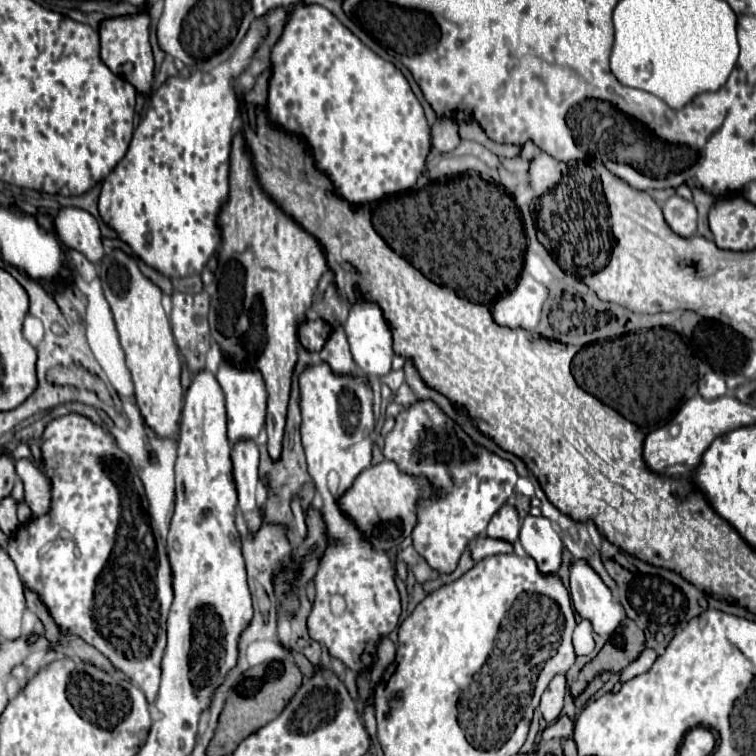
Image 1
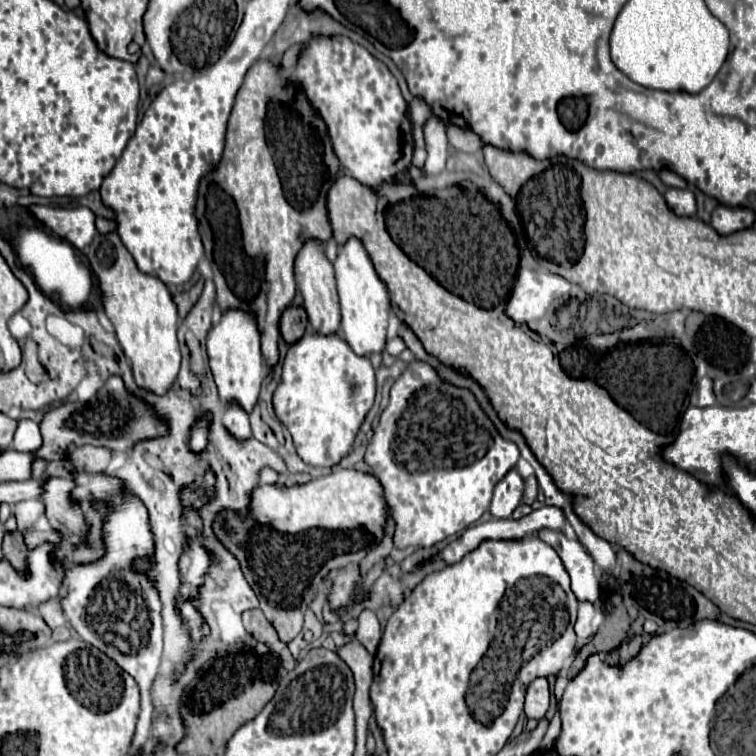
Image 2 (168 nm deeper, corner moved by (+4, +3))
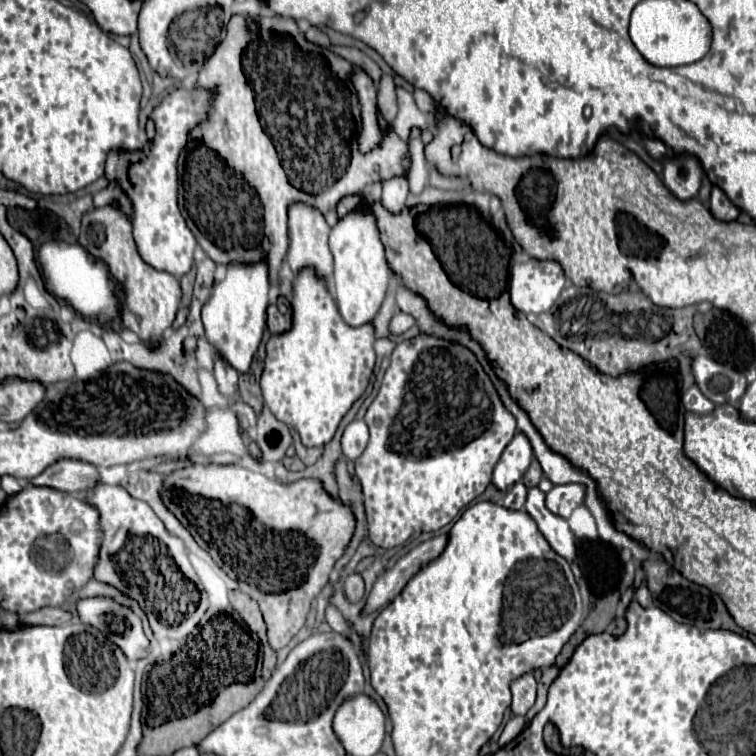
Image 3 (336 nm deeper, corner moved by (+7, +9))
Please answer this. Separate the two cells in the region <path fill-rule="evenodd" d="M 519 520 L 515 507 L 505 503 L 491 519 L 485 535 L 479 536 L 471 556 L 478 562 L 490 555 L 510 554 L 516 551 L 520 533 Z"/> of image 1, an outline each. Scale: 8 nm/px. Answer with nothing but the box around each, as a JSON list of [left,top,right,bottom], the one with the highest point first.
[[485,503,521,545],[471,536,516,562]]

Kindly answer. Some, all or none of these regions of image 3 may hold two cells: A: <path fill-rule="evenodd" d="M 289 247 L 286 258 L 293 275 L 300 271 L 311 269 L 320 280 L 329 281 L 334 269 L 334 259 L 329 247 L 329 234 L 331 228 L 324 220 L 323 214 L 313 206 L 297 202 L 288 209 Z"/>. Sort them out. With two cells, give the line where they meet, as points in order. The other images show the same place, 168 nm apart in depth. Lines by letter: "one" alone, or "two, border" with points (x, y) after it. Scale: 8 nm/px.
A: one

